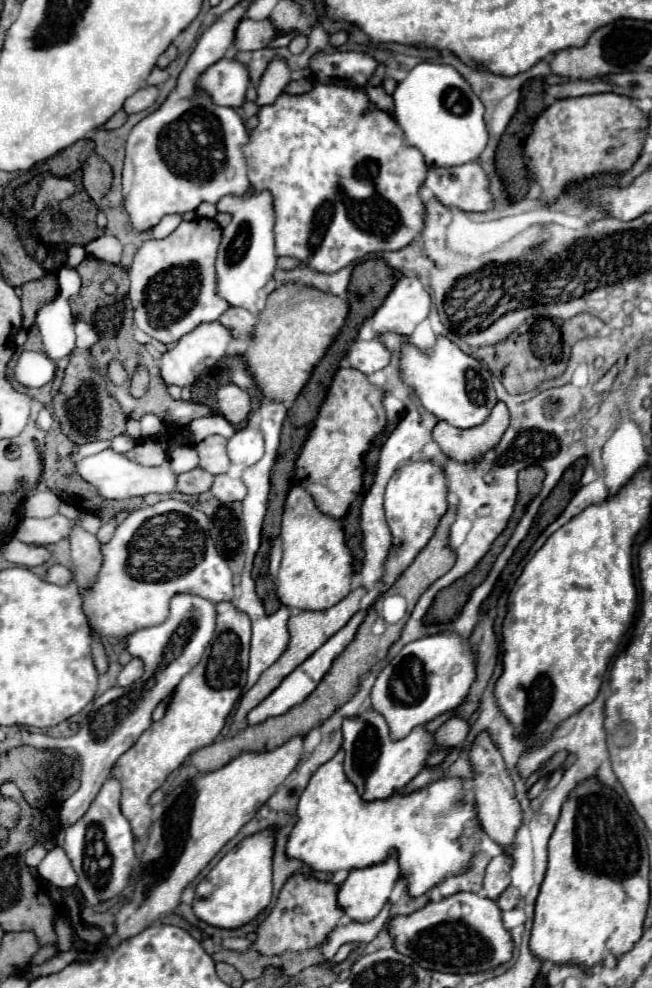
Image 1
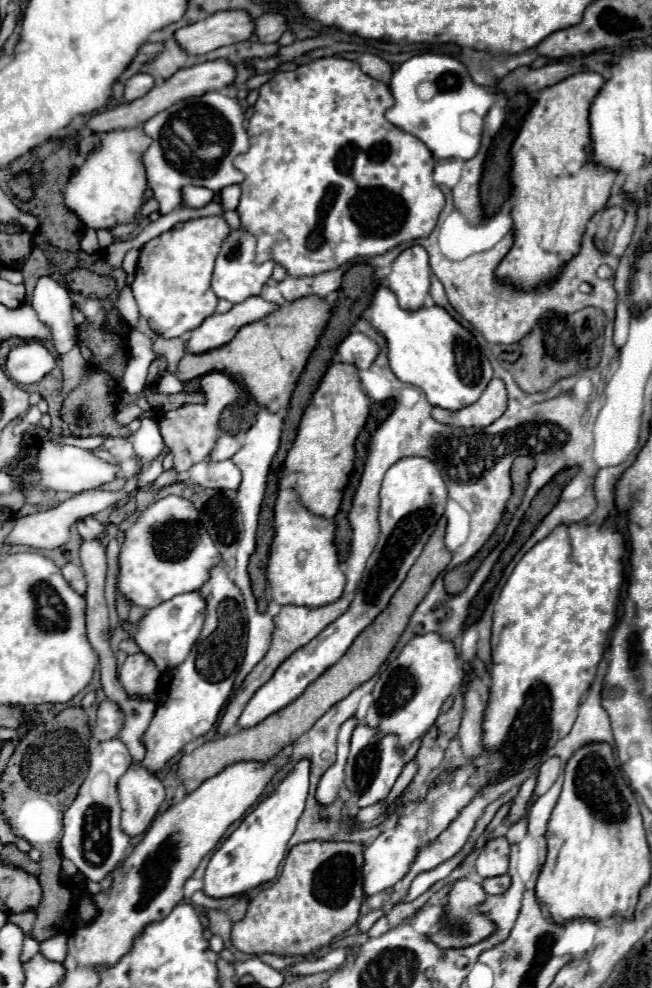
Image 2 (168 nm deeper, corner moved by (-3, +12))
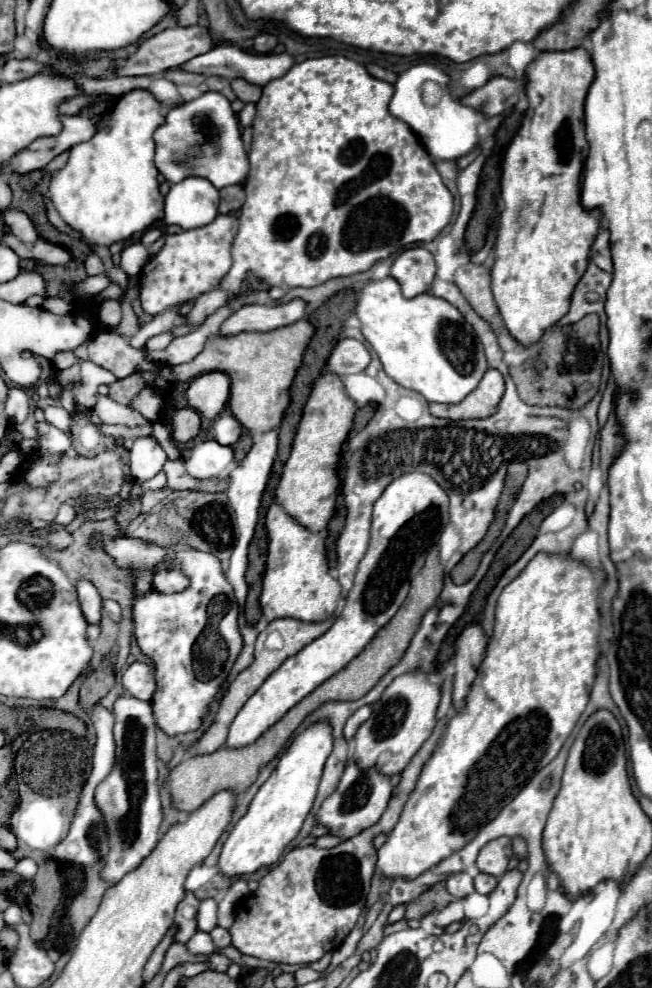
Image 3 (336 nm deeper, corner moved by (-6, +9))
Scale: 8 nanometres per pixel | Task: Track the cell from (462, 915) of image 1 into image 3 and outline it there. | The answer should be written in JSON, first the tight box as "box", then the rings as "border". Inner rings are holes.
{"box":[445,873,475,899],"border":[[[453,873],[453,875],[449,875],[445,885],[447,885],[447,891],[455,899],[463,899],[463,897],[467,897],[467,895],[471,895],[475,891],[473,879],[467,873]]]}

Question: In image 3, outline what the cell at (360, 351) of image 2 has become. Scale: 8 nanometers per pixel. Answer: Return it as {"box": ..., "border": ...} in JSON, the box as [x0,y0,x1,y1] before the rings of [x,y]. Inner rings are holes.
{"box":[327,339,371,375],"border":[[[341,339],[329,361],[327,361],[327,369],[337,373],[337,375],[349,375],[349,373],[361,373],[367,369],[371,361],[371,355],[369,355],[369,349],[357,341],[357,339]]]}

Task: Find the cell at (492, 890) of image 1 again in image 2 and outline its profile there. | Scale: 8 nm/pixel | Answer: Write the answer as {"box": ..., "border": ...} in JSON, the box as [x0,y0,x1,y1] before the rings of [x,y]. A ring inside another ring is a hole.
{"box":[476,838,510,878],"border":[[[492,838],[480,850],[476,858],[476,872],[482,878],[502,876],[508,872],[508,858],[510,858],[510,844],[506,838]]]}

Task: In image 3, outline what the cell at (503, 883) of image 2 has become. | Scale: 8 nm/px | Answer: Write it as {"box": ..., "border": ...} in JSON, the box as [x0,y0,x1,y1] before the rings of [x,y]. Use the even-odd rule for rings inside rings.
{"box":[475,873,497,895],"border":[[[479,873],[479,875],[475,877],[475,891],[477,891],[477,893],[489,895],[489,893],[495,891],[495,887],[497,887],[497,877],[487,875],[487,873]]]}

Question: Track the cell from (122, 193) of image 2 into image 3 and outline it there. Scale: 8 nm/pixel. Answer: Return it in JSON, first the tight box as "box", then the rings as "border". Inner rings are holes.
{"box":[49,89,163,247],"border":[[[133,89],[121,95],[115,109],[111,111],[107,121],[107,133],[103,133],[101,129],[87,143],[71,147],[67,165],[53,173],[49,183],[49,195],[53,205],[59,211],[61,219],[73,229],[81,231],[87,241],[111,247],[117,241],[127,241],[133,233],[145,231],[163,217],[163,199],[157,183],[159,173],[153,165],[155,155],[153,133],[161,123],[163,115],[159,113],[159,101],[147,89]]]}

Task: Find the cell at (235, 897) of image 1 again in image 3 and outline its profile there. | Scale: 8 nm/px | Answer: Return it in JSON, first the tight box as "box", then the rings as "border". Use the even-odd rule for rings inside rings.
{"box":[219,721,333,879],"border":[[[327,721],[307,727],[289,745],[289,749],[281,755],[271,777],[257,791],[247,813],[235,823],[233,831],[229,833],[219,857],[221,875],[229,879],[243,877],[259,871],[261,867],[271,867],[279,861],[285,847],[297,837],[305,817],[313,807],[323,765],[331,749],[333,749],[333,737]]]}

